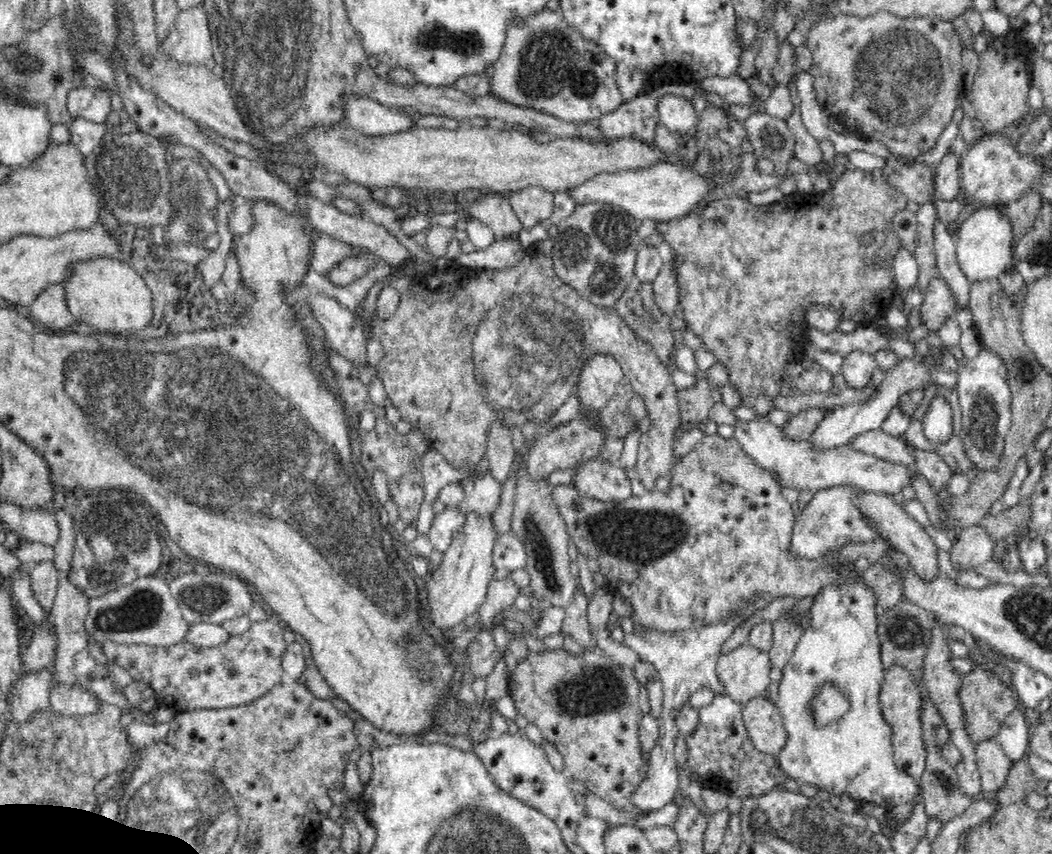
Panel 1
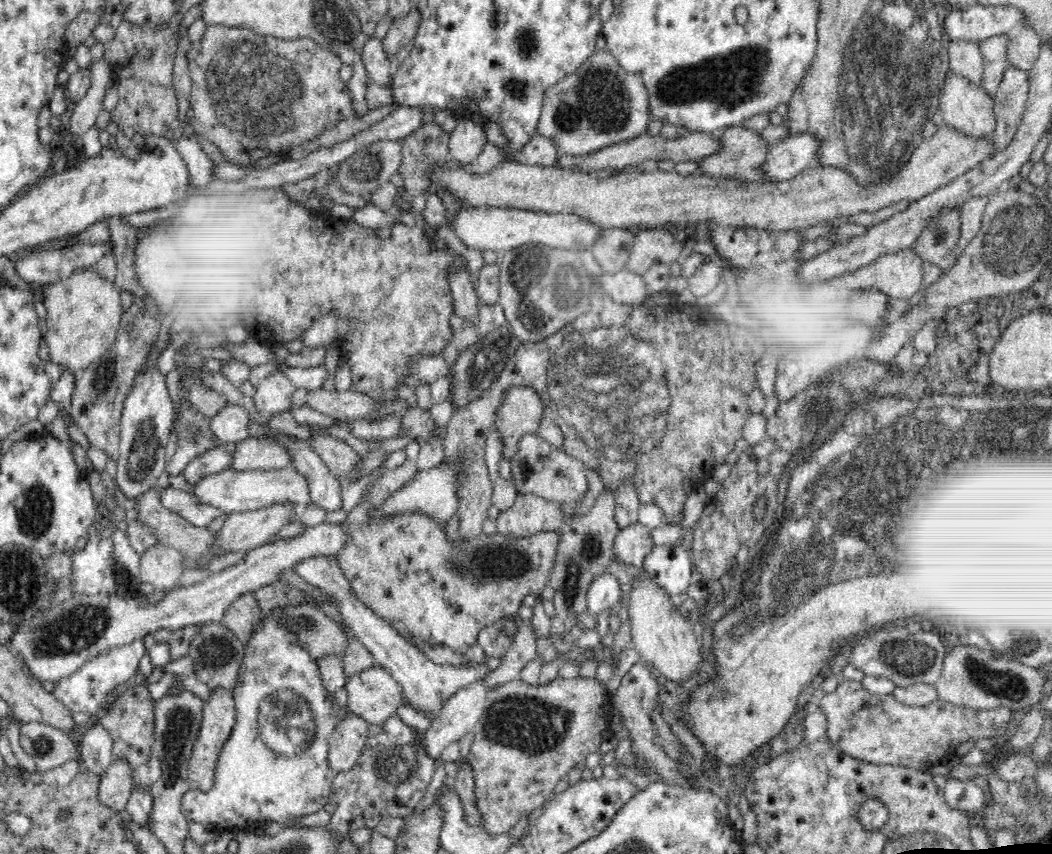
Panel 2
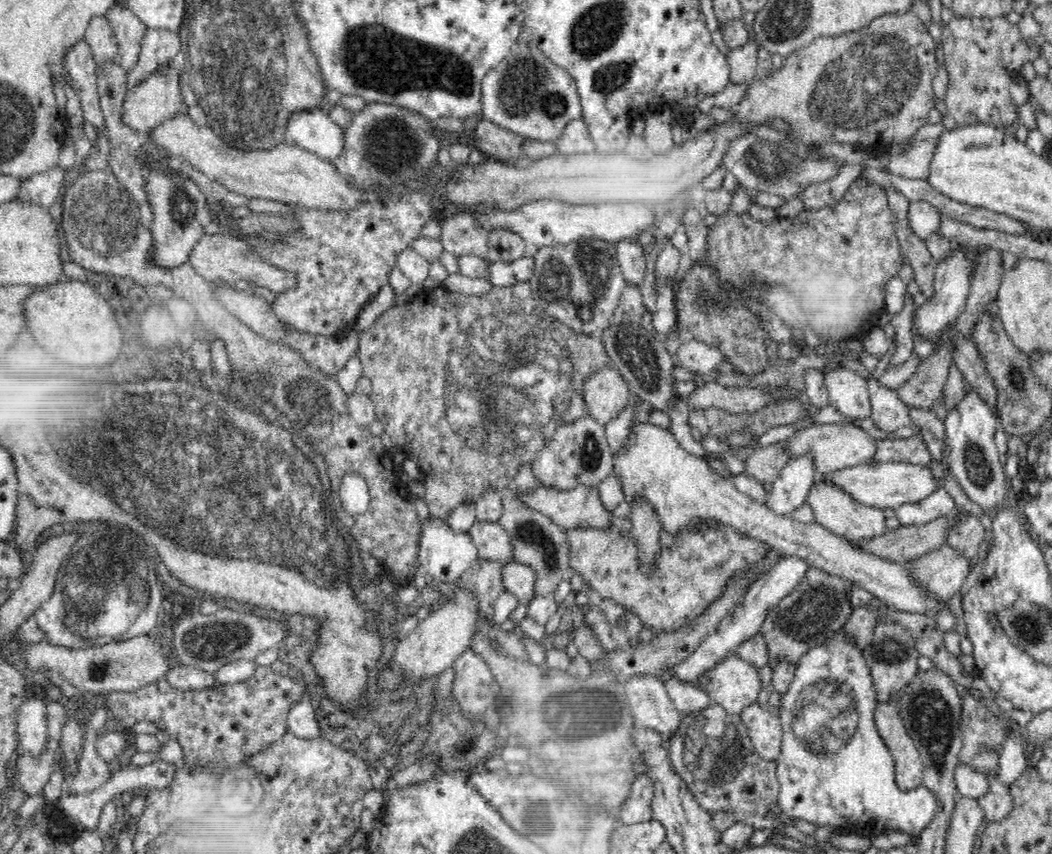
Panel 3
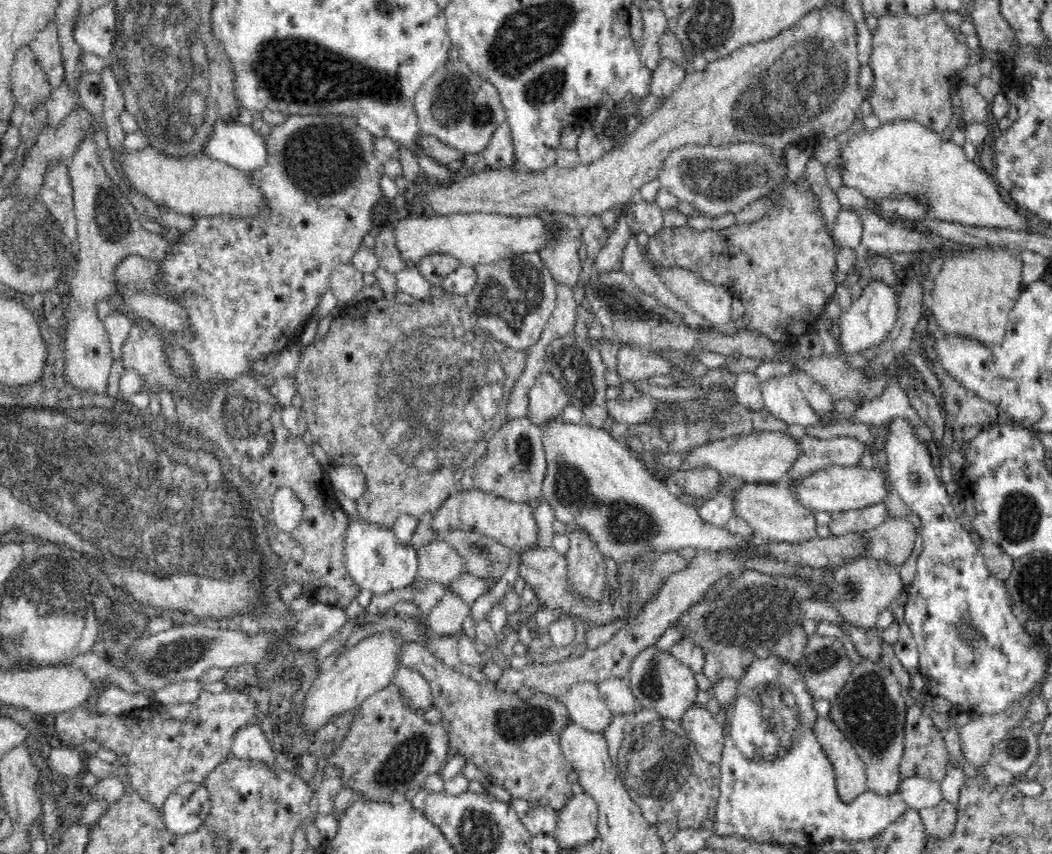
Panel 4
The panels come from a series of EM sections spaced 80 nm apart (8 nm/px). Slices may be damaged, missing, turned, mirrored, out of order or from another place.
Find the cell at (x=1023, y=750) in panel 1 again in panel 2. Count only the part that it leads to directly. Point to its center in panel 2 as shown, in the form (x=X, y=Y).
(x=97, y=754)

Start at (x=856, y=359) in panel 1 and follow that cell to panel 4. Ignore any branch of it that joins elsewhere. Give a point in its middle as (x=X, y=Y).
(x=782, y=396)

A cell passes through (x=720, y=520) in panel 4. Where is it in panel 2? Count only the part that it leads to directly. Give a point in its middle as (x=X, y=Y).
(x=324, y=490)

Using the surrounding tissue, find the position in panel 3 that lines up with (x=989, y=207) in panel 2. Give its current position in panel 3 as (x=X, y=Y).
(x=132, y=187)

